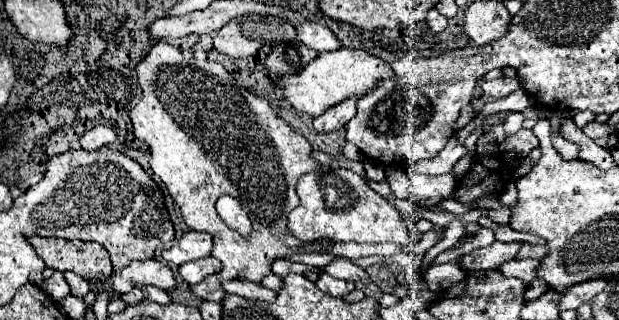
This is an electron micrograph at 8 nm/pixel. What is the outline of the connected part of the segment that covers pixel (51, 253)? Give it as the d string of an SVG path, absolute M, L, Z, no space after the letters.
M29 236L27 240L53 270L71 270L87 280L105 280L113 272L109 254L97 242L41 236Z

